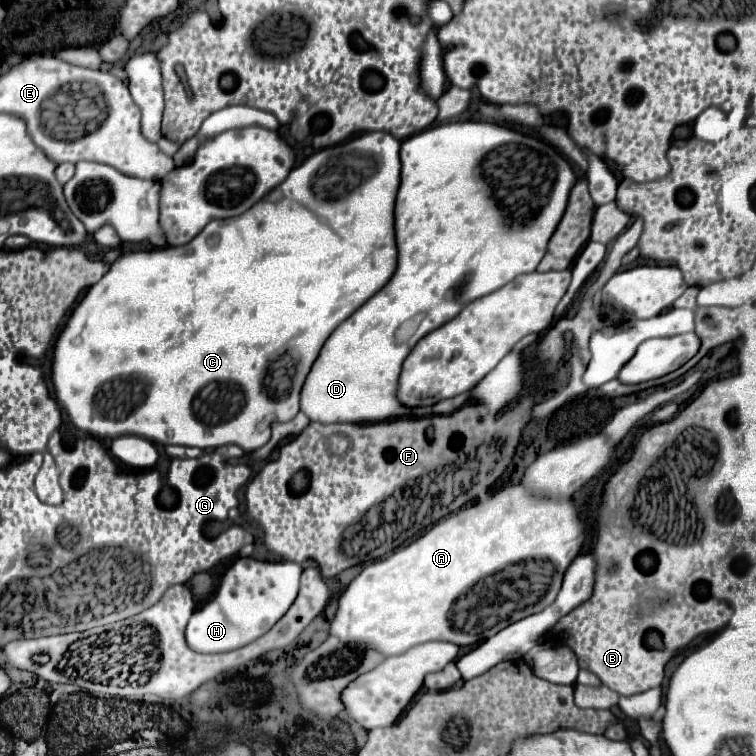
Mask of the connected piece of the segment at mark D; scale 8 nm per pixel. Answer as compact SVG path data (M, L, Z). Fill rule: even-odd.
M449 122L449 124L427 128L401 142L401 164L403 164L401 186L399 186L397 204L395 204L395 234L397 234L397 248L399 248L399 262L397 262L395 276L385 284L385 288L381 288L373 298L369 298L355 314L351 314L345 322L341 322L325 342L301 390L301 412L305 412L309 420L317 420L323 424L383 422L387 418L409 414L409 410L403 408L403 404L397 400L397 382L399 382L403 360L409 356L413 346L423 336L443 326L447 320L455 318L469 302L489 292L495 292L507 282L511 282L515 276L533 272L537 268L537 264L547 252L549 238L553 236L559 220L563 218L569 192L577 180L577 174L571 168L571 164L556 152L553 146L539 138L525 136L509 126L501 126L495 122ZM533 148L541 152L557 154L557 156L547 156L547 160L551 162L549 166L551 172L545 178L551 180L551 200L542 207L542 211L540 210L536 215L531 214L535 217L529 220L511 220L505 212L515 214L515 210L519 208L521 210L529 208L527 206L529 170L533 168Z

